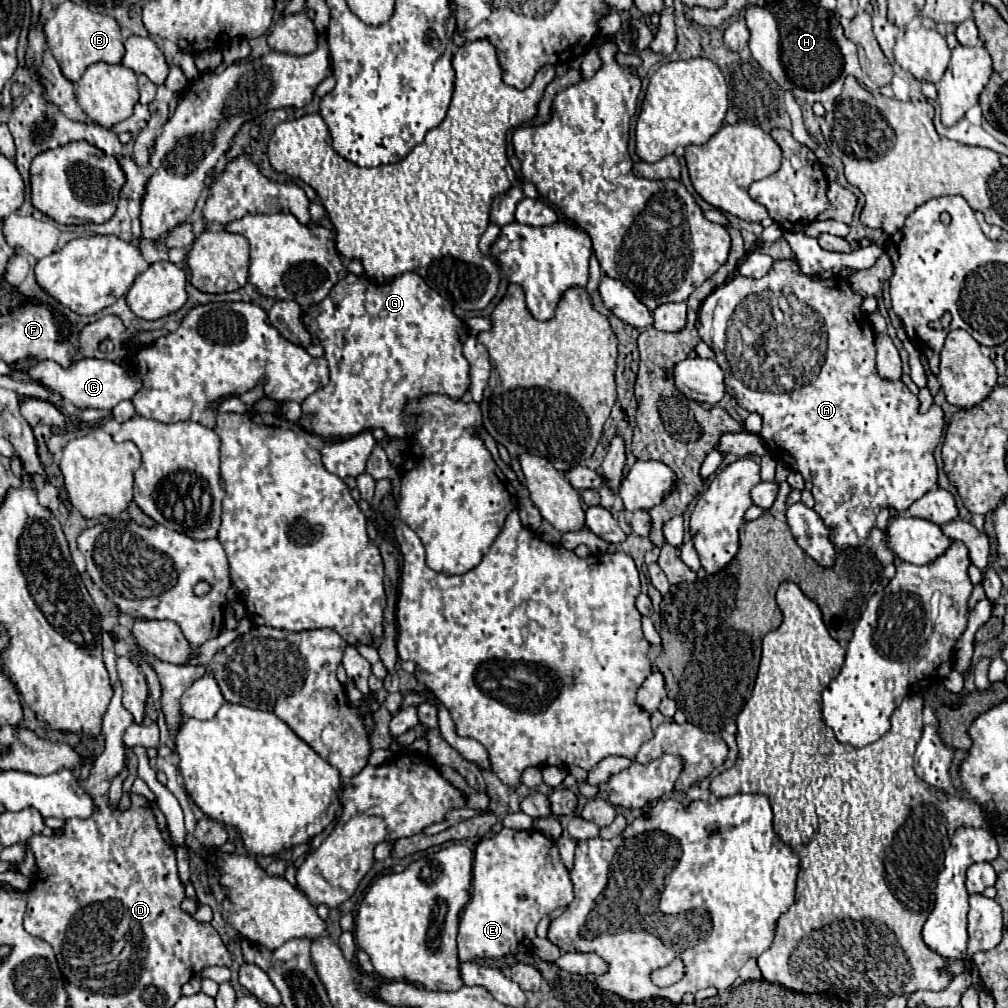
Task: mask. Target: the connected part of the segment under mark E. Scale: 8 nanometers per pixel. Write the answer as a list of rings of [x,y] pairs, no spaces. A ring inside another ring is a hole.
[[[502,828],[492,838],[480,840],[474,850],[472,864],[472,898],[462,910],[458,928],[458,956],[460,960],[500,958],[504,954],[528,952],[536,938],[536,926],[542,918],[574,900],[568,868],[564,866],[558,846],[538,830],[510,830]]]

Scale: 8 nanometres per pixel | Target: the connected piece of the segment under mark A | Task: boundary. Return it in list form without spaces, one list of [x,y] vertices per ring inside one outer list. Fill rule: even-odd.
[[[776,260],[776,262],[772,264],[772,270],[770,270],[764,278],[752,280],[752,278],[744,278],[744,276],[736,274],[736,276],[730,278],[726,284],[722,284],[720,288],[716,288],[706,300],[704,300],[704,304],[702,304],[702,308],[700,308],[700,314],[698,314],[698,322],[700,322],[700,324],[698,324],[698,334],[700,334],[700,340],[706,342],[706,330],[708,330],[708,332],[710,332],[710,336],[708,336],[710,348],[716,350],[718,354],[724,354],[724,356],[726,356],[726,364],[728,364],[728,368],[726,368],[726,372],[724,372],[724,374],[726,374],[726,378],[724,378],[724,382],[726,382],[726,392],[728,392],[732,398],[736,398],[738,406],[746,408],[748,412],[758,412],[758,414],[762,416],[762,432],[760,432],[760,438],[766,442],[766,448],[768,448],[780,462],[784,462],[784,464],[792,466],[792,470],[800,472],[800,474],[804,476],[804,480],[810,480],[810,482],[812,482],[812,496],[814,496],[814,500],[816,500],[814,510],[820,514],[820,518],[822,518],[824,524],[828,526],[828,530],[830,530],[830,540],[832,540],[832,544],[834,544],[836,548],[842,548],[842,546],[862,546],[862,544],[866,544],[868,534],[870,534],[870,530],[876,526],[876,516],[878,516],[878,512],[880,512],[882,508],[890,508],[890,510],[896,510],[896,512],[906,512],[914,500],[922,498],[928,490],[932,490],[932,488],[938,484],[938,468],[936,468],[936,460],[934,460],[934,450],[936,450],[936,446],[938,446],[938,442],[940,442],[940,438],[942,438],[942,430],[940,430],[940,414],[942,414],[942,408],[940,408],[938,404],[932,404],[932,408],[930,408],[926,414],[920,414],[920,400],[918,400],[916,394],[912,394],[912,392],[908,390],[908,386],[906,386],[904,382],[898,382],[898,380],[894,382],[894,380],[886,380],[886,378],[880,378],[880,376],[878,376],[878,370],[876,370],[876,346],[874,346],[874,336],[872,336],[874,330],[872,330],[868,318],[862,314],[862,308],[860,308],[860,306],[862,306],[862,296],[856,294],[856,290],[852,290],[852,286],[850,286],[842,276],[812,278],[812,276],[806,276],[806,274],[798,272],[798,266],[796,266],[794,260]],[[706,300],[716,300],[716,308],[714,308],[714,312],[712,312],[712,326],[706,326],[706,320],[708,320],[708,318],[706,318]]]

